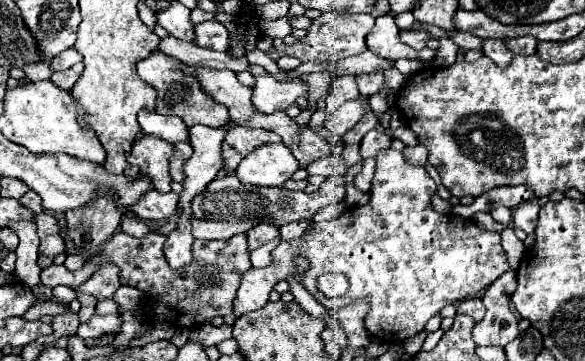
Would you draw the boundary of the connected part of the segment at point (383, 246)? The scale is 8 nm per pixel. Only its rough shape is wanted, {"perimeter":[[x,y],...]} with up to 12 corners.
{"perimeter":[[376,154],[368,204],[314,224],[242,276],[234,314],[302,284],[366,298],[402,344],[508,270],[500,234],[438,214],[424,166]]}

